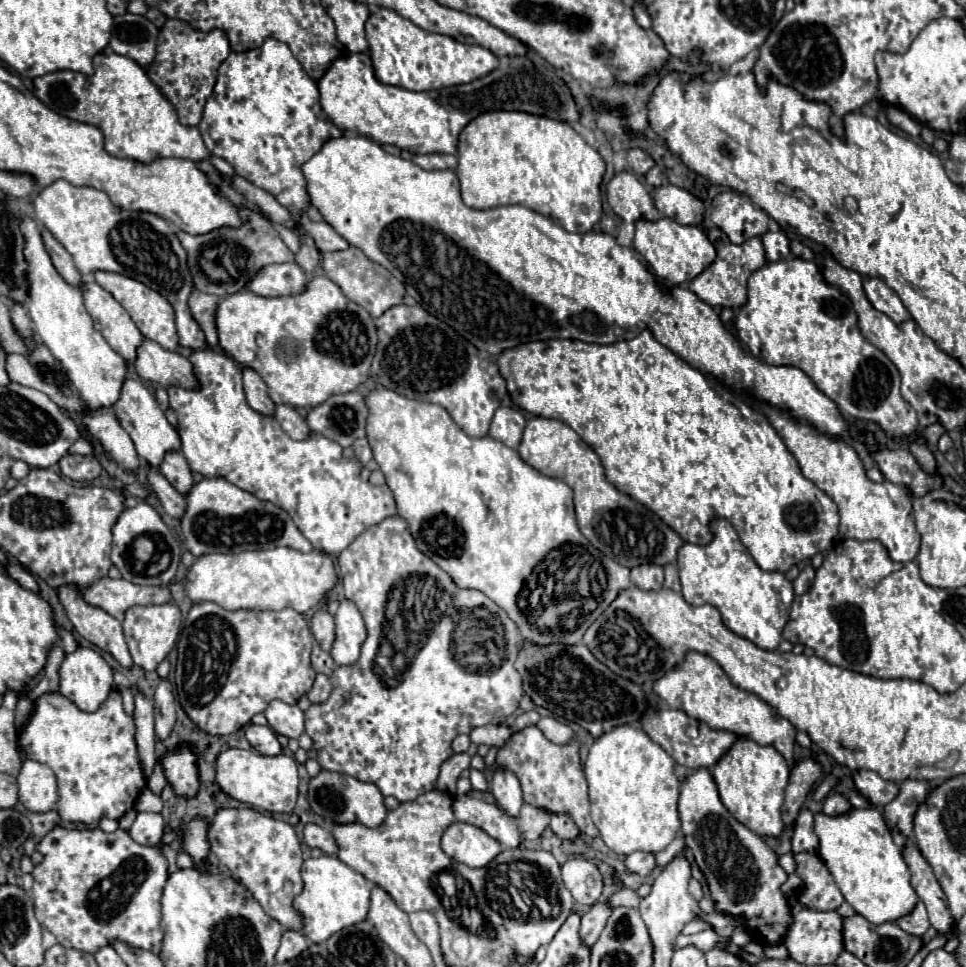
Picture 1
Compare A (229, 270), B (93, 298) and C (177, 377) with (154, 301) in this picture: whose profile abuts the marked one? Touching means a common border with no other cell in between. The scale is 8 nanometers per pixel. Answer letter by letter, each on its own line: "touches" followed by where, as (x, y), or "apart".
A: apart
B: touches (120, 305)
C: touches (161, 345)

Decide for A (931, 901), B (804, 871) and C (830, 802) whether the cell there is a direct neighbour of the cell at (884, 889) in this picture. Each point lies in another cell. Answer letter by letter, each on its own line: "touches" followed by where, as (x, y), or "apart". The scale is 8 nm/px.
A: touches (909, 874)
B: touches (832, 876)
C: touches (836, 814)

